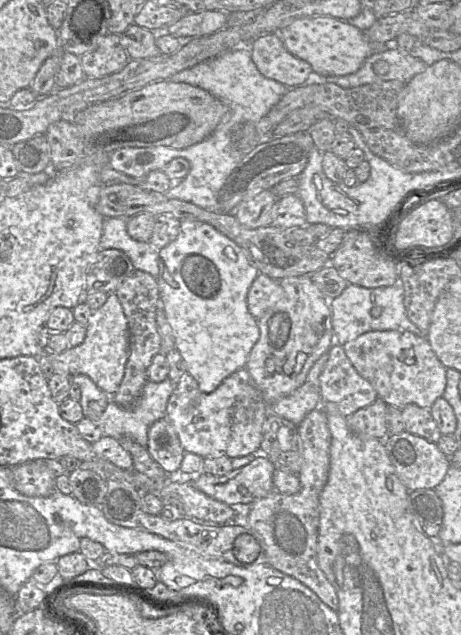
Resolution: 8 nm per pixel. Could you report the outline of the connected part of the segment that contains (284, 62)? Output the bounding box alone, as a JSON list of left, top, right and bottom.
[251,33,312,89]

